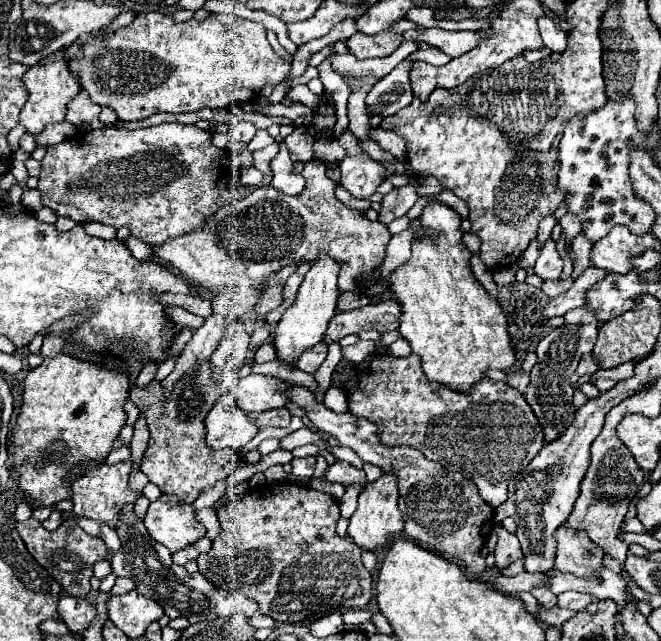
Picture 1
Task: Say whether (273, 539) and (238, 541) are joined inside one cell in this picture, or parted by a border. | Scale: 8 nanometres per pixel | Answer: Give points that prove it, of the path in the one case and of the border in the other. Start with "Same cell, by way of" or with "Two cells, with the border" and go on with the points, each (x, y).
Same cell, by way of (253, 543)

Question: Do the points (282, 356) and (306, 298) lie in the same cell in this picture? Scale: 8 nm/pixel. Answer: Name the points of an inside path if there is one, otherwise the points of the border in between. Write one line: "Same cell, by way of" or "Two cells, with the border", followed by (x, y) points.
Same cell, by way of (283, 350)

